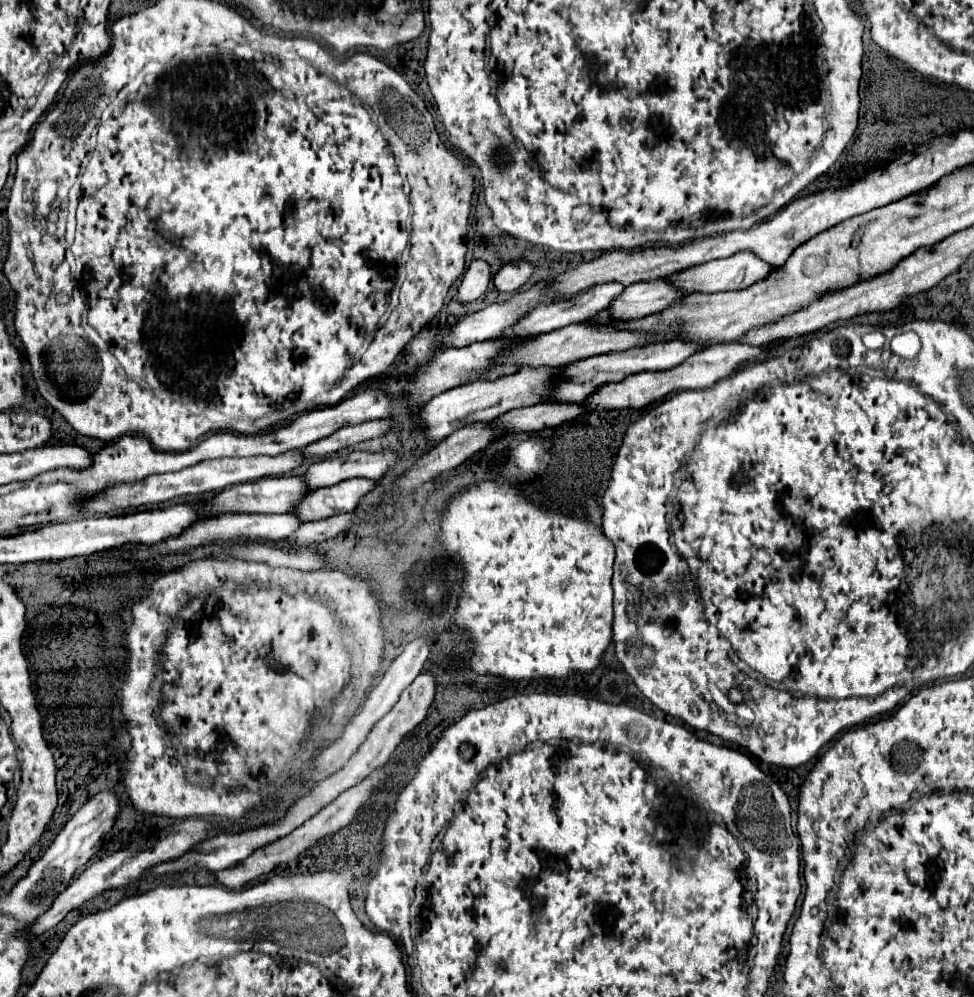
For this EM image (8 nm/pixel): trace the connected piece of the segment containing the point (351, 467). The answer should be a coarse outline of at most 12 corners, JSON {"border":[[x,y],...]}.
{"border":[[353,451],[313,463],[305,489],[361,477],[379,479],[395,453]]}

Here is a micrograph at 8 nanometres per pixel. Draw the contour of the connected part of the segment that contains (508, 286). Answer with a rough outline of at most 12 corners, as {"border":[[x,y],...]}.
{"border":[[527,261],[503,265],[495,277],[497,291],[521,289],[533,273]]}

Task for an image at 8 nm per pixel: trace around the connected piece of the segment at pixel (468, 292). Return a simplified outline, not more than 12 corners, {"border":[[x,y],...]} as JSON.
{"border":[[473,261],[457,287],[459,303],[479,299],[491,283],[489,265]]}

